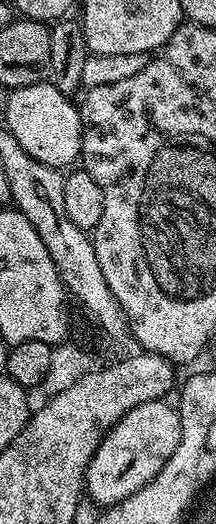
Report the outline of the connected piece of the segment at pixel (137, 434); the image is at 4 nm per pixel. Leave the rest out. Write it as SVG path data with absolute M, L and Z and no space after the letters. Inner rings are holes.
M166 400L150 401L133 407L103 435L87 468L85 493L99 507L110 507L129 499L133 491L141 491L165 467L169 455L177 451L181 439L179 410Z

